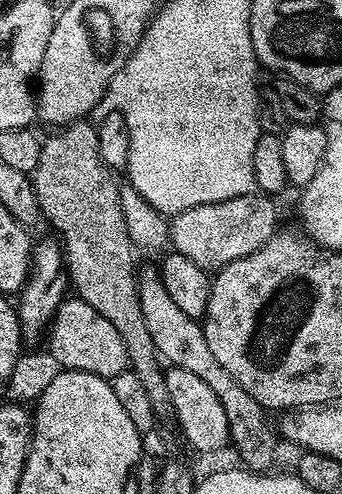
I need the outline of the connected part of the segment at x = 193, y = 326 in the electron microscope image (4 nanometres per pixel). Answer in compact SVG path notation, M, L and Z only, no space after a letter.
M156 270L140 272L137 293L143 309L143 321L147 321L147 329L151 333L151 341L155 341L158 355L169 367L187 369L194 377L200 377L215 392L219 405L223 405L223 413L227 413L229 443L237 450L238 457L242 459L240 462L250 471L268 472L272 468L269 466L277 459L279 435L274 424L272 427L265 420L266 408L261 407L259 401L255 401L255 397L251 397L247 389L243 389L243 385L239 385L239 381L223 369L223 365L219 365L207 345L204 326L198 320L187 317L187 313L183 313L183 309L167 297L167 289L163 289L163 281Z

